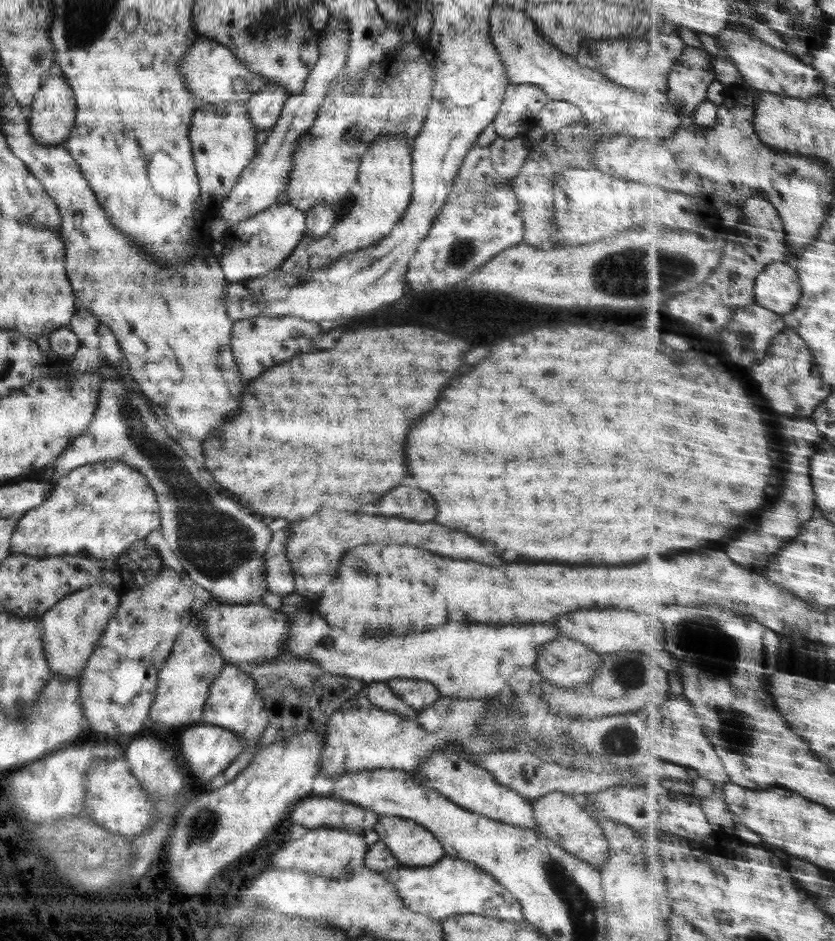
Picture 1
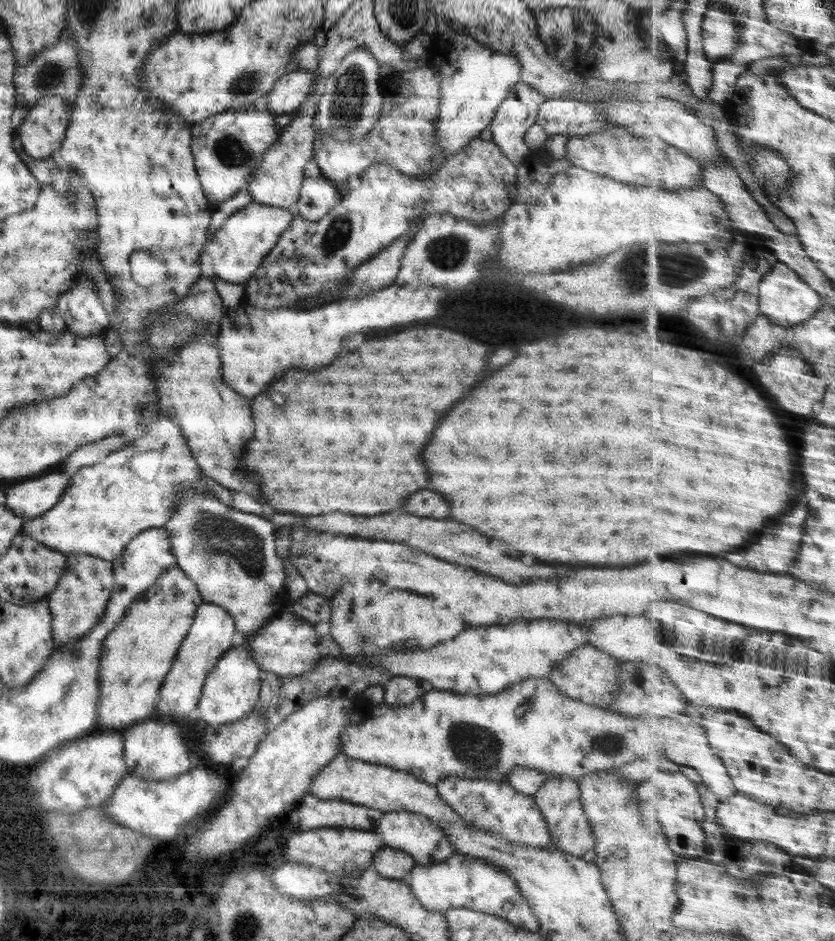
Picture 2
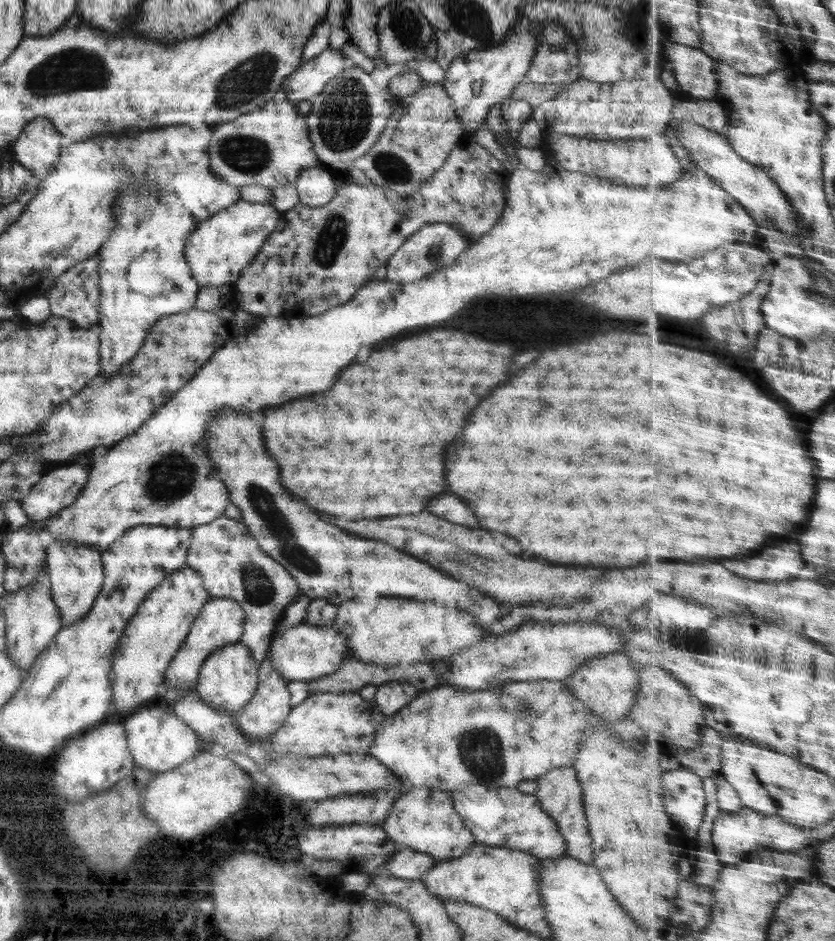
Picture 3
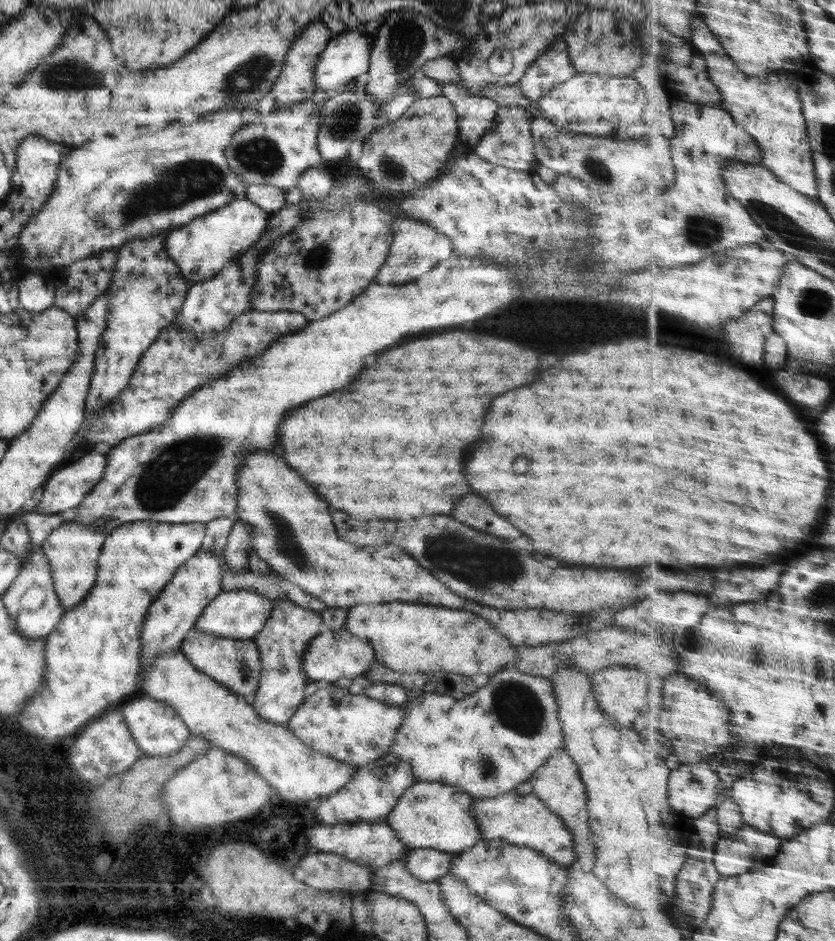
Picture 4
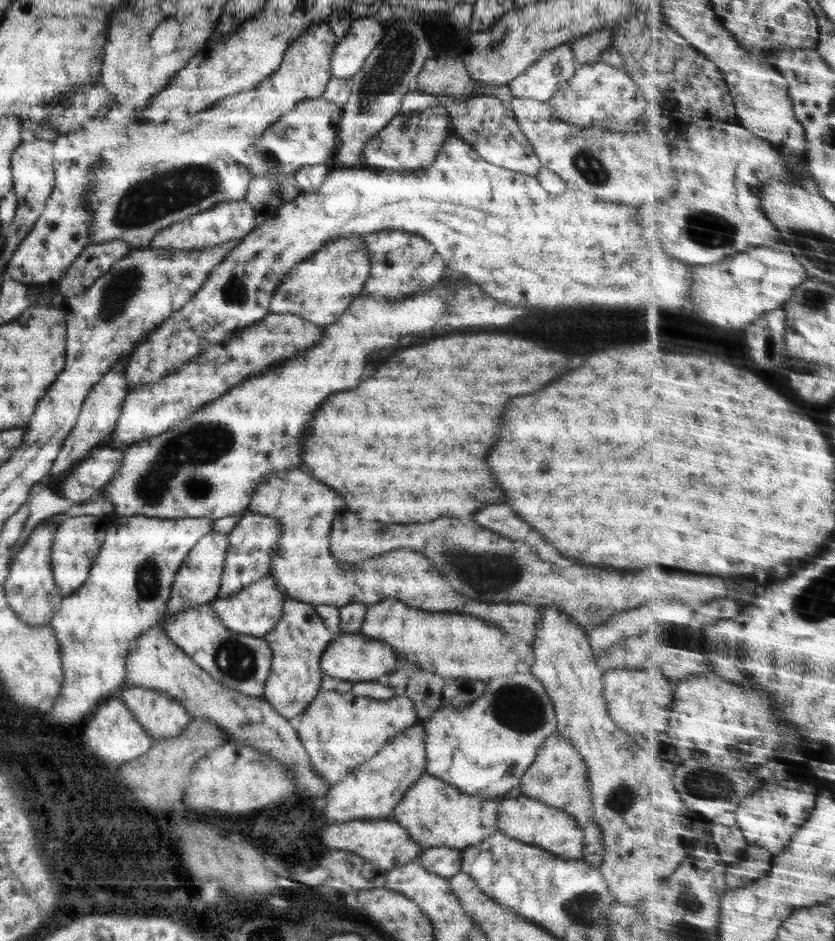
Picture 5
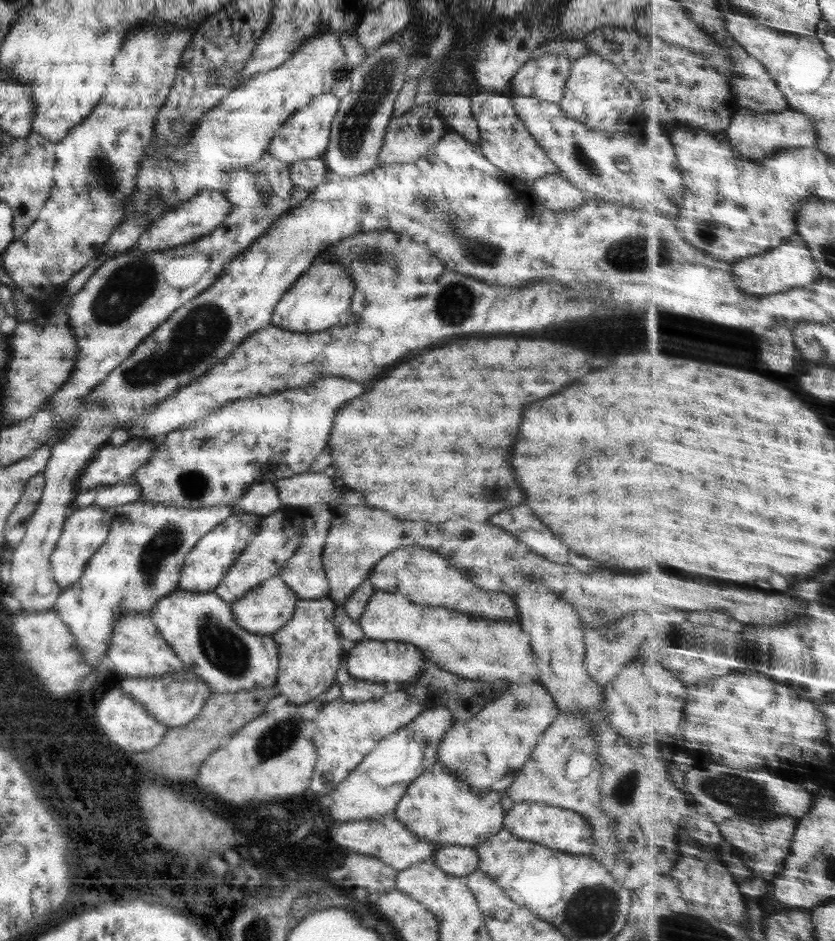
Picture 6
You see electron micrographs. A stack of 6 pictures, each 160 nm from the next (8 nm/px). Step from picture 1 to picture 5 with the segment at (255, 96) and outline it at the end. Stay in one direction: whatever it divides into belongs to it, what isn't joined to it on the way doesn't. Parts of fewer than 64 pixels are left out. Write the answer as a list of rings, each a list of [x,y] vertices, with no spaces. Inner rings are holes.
[[[368,16],[353,19],[347,34],[333,47],[329,61],[330,76],[351,78],[379,43],[384,35],[385,24],[377,18],[369,19]]]

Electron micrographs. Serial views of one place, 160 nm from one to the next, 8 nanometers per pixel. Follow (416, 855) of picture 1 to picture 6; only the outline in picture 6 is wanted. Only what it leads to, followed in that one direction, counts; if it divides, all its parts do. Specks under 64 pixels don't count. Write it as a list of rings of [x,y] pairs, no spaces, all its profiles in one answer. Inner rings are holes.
[[[437,760],[413,779],[405,789],[393,816],[415,836],[438,845],[457,844],[474,847],[502,828],[504,811],[499,803],[500,794],[493,791],[469,792],[457,786],[451,774]]]

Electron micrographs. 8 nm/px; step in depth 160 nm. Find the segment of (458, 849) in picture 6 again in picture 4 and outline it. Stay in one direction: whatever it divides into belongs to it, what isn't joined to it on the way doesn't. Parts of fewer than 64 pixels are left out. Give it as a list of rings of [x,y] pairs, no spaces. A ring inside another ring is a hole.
[[[430,848],[408,849],[403,859],[405,868],[411,876],[420,881],[436,881],[449,873],[452,855]]]

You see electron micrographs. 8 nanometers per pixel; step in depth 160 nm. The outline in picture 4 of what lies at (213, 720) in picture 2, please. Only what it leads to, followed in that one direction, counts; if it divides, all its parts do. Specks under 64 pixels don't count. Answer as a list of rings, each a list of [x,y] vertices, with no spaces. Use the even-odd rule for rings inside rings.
[[[191,627],[185,633],[179,650],[202,675],[209,677],[214,683],[226,688],[229,692],[250,699],[256,691],[261,672],[261,663],[254,640],[219,638]]]

